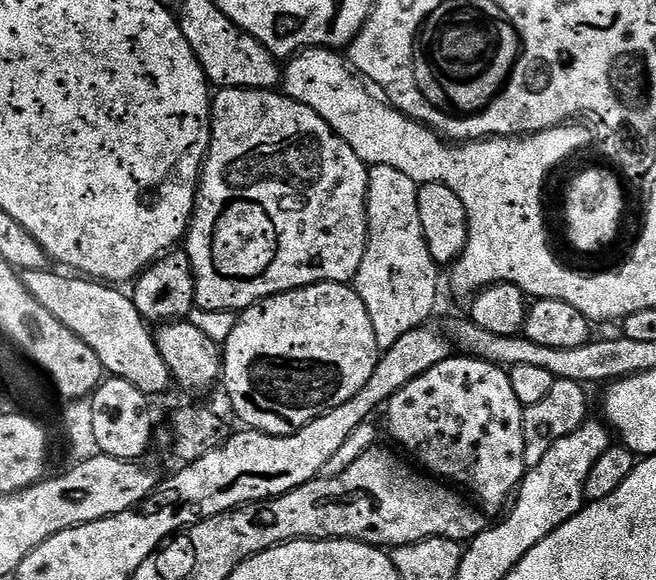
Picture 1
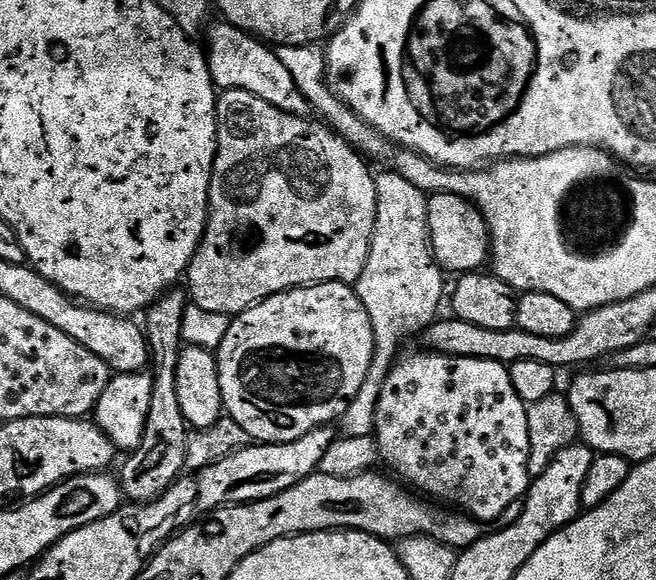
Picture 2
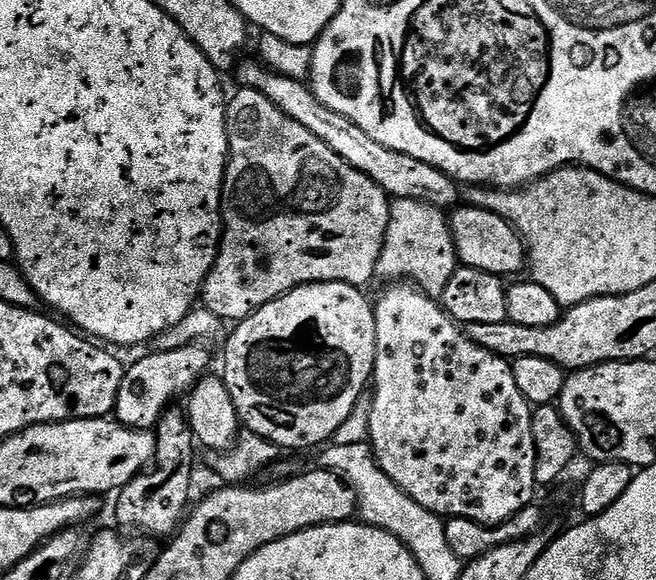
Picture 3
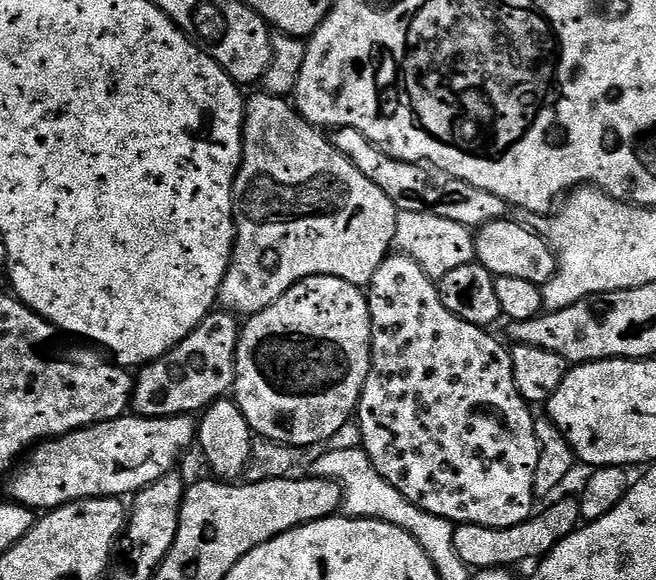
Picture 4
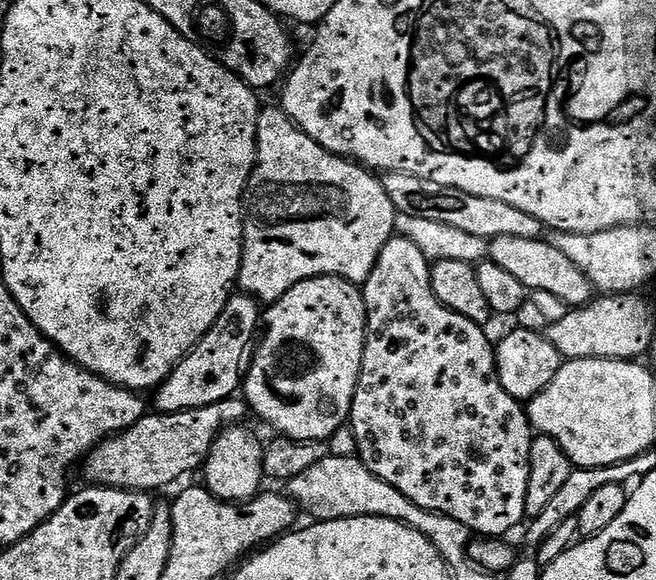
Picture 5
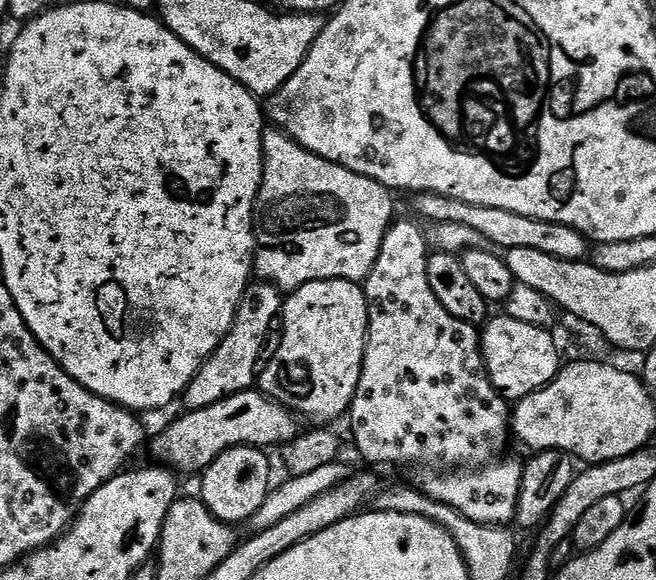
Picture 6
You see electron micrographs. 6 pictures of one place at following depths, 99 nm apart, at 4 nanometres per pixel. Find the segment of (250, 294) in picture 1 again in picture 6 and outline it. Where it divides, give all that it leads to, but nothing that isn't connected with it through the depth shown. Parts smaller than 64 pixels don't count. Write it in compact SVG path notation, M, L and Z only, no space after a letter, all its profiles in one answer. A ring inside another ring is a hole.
M275 126L265 127L264 130L264 173L262 174L262 186L260 192L256 195L256 215L254 223L256 225L256 262L254 272L261 281L269 284L275 284L281 293L291 294L303 284L309 284L315 280L350 280L353 282L363 282L367 280L374 262L378 258L378 250L382 250L382 242L386 238L388 229L394 223L392 216L392 196L393 193L384 185L379 184L377 180L366 178L354 170L346 170L346 166L330 162L310 150L306 150L291 136L281 132Z

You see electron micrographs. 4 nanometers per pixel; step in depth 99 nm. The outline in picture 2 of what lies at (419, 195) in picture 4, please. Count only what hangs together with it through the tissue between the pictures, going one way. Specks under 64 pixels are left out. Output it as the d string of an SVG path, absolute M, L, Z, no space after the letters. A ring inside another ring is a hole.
M227 22L219 23L216 25L213 23L206 32L206 37L208 36L208 48L206 44L208 69L217 89L225 92L246 90L250 94L262 98L262 102L270 102L270 106L274 106L286 114L308 116L310 112L308 100L298 90L294 77L290 75L290 70L286 70L282 58L278 58L276 51L250 32L244 32Z

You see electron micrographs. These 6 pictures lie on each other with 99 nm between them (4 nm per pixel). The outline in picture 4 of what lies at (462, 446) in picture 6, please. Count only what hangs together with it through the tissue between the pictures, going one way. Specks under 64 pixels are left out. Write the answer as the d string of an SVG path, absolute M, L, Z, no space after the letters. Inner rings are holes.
M390 254L374 270L374 278L366 285L370 322L372 323L372 365L370 374L364 383L358 405L358 423L360 426L360 443L370 458L372 465L414 506L422 511L434 514L438 518L451 520L453 524L477 524L491 528L509 528L518 526L523 520L533 515L534 470L538 470L538 438L536 437L536 420L532 416L533 409L528 401L518 394L518 386L514 386L514 370L512 369L512 353L503 348L491 335L491 331L474 326L470 322L462 322L446 306L442 306L440 289L437 281L432 280L408 256Z

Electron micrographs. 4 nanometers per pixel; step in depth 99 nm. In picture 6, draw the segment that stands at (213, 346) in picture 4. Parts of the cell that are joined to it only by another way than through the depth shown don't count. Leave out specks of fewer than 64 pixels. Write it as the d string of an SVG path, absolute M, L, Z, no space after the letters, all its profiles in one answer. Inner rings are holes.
M249 283L226 338L222 338L218 350L214 350L214 354L200 367L198 374L194 374L190 386L184 392L182 404L185 404L183 407L187 411L193 412L206 406L214 406L214 402L222 402L222 398L247 392L257 383L258 365L261 363L260 351L268 340L268 331L271 330L272 323L275 320L277 323L281 312L282 293L275 284Z

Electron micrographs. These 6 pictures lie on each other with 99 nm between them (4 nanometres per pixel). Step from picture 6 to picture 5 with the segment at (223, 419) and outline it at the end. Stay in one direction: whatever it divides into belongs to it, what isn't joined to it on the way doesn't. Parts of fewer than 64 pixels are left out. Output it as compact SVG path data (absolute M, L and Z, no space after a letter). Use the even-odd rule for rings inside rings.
M233 398L214 402L210 406L202 406L185 412L166 412L163 414L145 414L134 426L130 426L125 432L119 432L117 436L109 436L101 444L97 444L82 461L84 476L89 485L101 488L127 488L130 492L151 493L152 488L164 488L191 472L199 473L204 467L214 442L221 432L241 423L245 415L249 415L250 409L243 399Z

